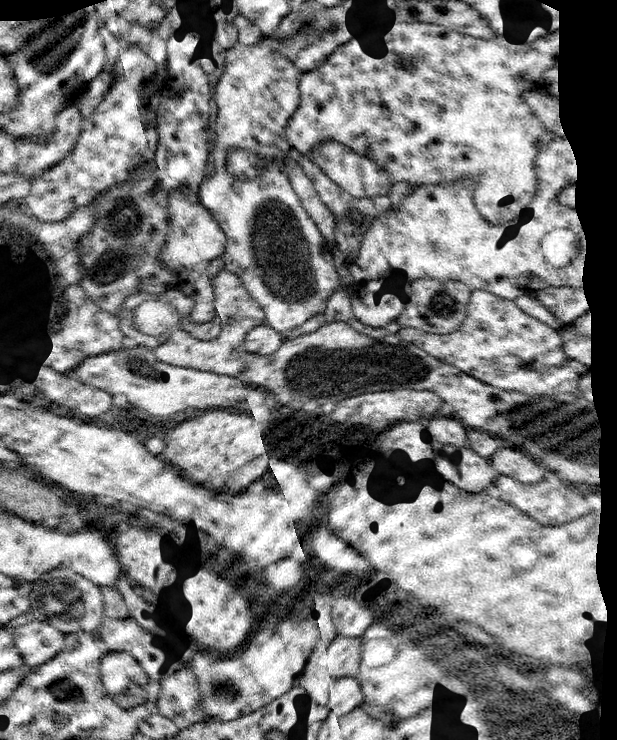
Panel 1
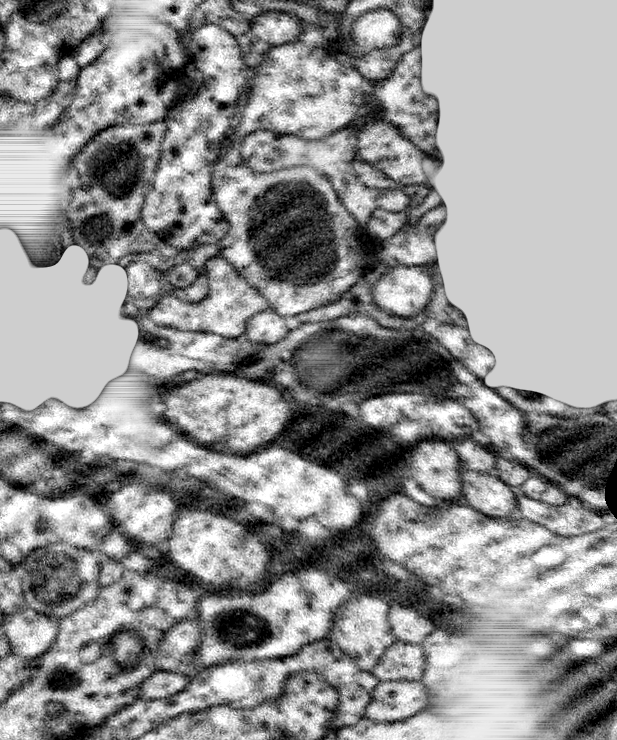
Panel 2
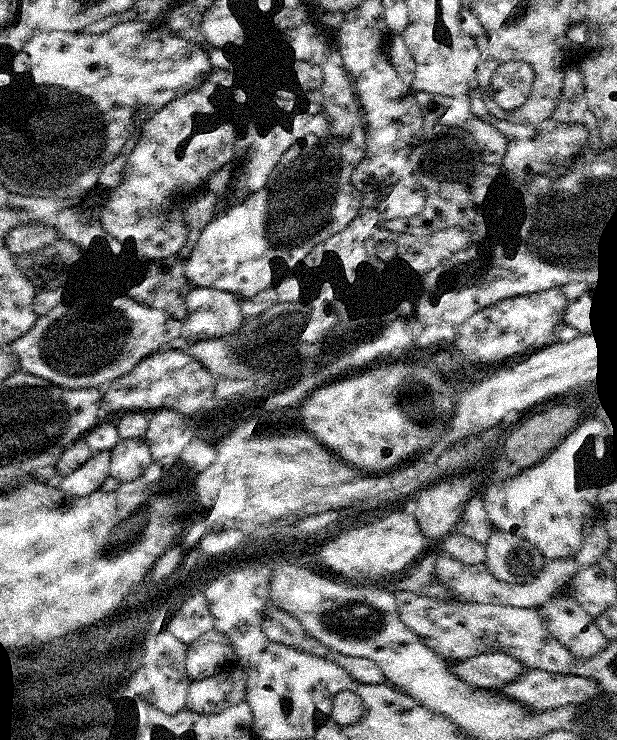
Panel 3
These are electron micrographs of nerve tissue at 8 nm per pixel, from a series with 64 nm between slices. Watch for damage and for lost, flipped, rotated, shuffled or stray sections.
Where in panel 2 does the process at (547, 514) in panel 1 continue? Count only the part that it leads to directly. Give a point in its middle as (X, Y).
(576, 519)

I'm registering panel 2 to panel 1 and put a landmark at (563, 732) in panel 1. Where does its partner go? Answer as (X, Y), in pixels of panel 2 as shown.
(586, 692)

